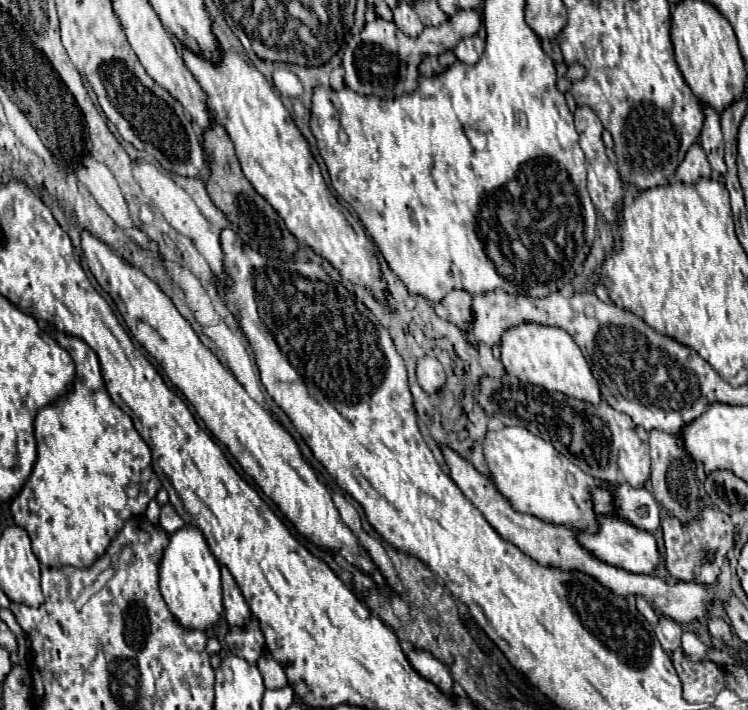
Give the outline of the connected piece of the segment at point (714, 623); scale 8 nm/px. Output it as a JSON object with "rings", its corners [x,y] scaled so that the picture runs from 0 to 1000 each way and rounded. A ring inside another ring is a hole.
{"rings":[[[955,869],[949,872],[947,877],[947,889],[955,900],[965,900],[965,903],[973,903],[979,897],[979,889],[976,889],[976,880],[965,872],[965,869]]]}

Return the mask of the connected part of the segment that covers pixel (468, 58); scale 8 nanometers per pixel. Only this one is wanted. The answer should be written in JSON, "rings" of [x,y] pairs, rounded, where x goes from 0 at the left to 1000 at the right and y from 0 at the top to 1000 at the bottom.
{"rings":[[[639,52],[618,55],[618,58],[610,63],[610,69],[607,69],[610,80],[612,80],[618,89],[623,89],[623,92],[636,92],[636,86],[639,86],[642,77],[644,77],[644,72],[647,72],[647,58],[639,58]]]}

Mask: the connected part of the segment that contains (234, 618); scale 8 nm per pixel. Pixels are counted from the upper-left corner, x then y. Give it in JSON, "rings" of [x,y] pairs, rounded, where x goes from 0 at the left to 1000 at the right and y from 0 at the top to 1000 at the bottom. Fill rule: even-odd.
{"rings":[[[297,799],[297,832],[299,832],[299,866],[310,880],[326,880],[334,872],[334,855],[326,846],[321,827],[302,799]]]}

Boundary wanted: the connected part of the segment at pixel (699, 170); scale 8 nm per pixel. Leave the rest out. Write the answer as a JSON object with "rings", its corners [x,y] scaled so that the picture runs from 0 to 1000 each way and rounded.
{"rings":[[[925,204],[917,215],[917,224],[904,241],[904,252],[912,258],[928,258],[936,249],[949,249],[949,230],[936,204]]]}

